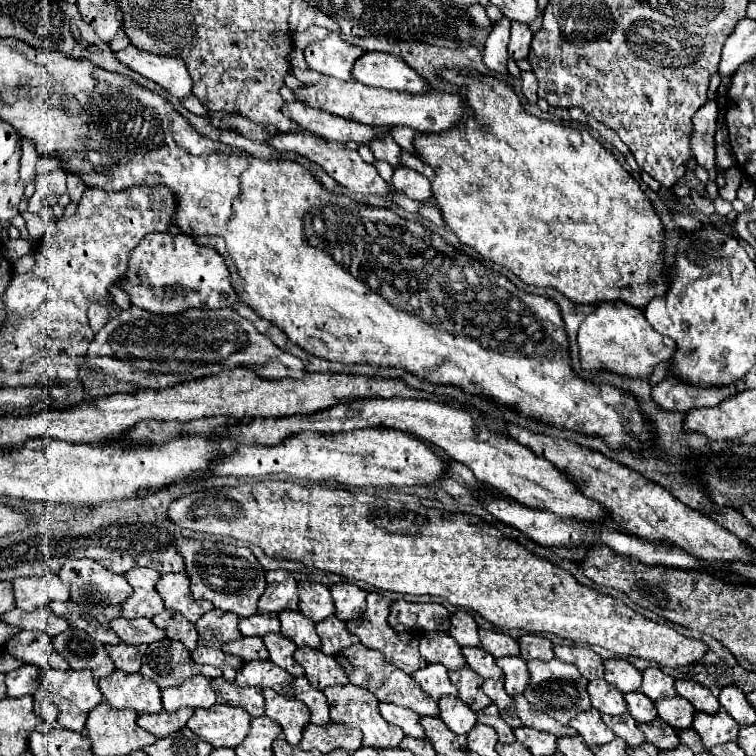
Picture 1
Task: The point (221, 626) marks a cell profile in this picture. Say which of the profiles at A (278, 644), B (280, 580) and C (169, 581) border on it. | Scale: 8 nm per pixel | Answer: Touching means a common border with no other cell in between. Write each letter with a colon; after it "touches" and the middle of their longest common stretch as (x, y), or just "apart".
A: apart
B: apart
C: touches (202, 614)

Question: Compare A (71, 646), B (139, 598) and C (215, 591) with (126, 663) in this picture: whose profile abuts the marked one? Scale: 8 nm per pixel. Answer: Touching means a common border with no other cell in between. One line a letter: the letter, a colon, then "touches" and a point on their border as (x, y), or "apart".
A: touches (109, 657)
B: apart
C: apart

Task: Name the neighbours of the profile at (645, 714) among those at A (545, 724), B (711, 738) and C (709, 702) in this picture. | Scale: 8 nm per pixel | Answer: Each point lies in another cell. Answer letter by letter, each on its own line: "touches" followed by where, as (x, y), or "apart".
A: apart
B: apart
C: apart

